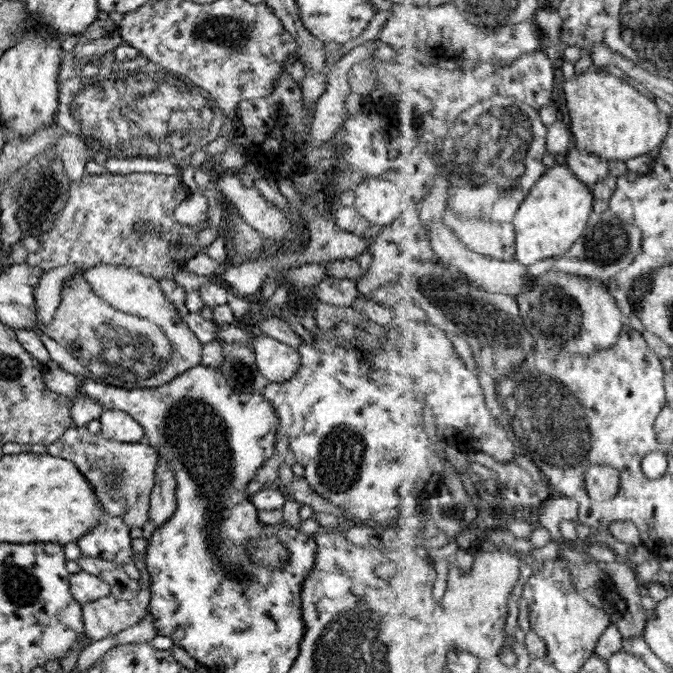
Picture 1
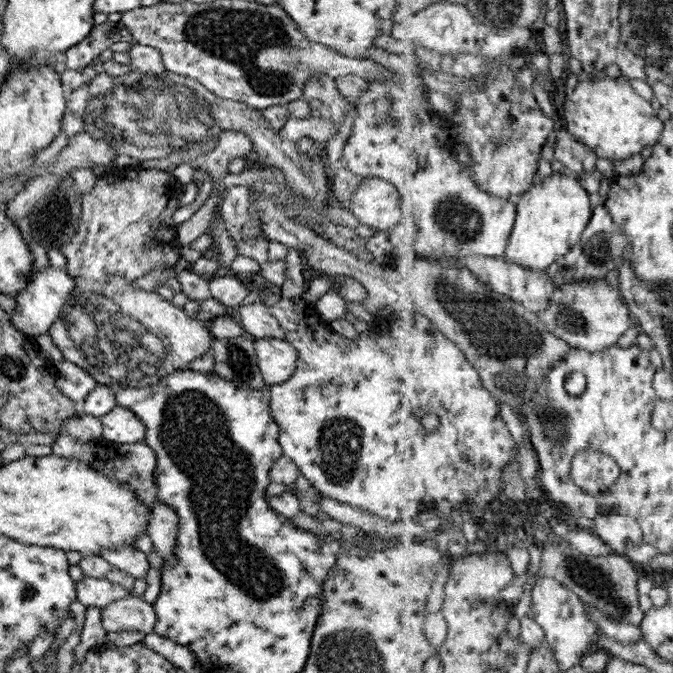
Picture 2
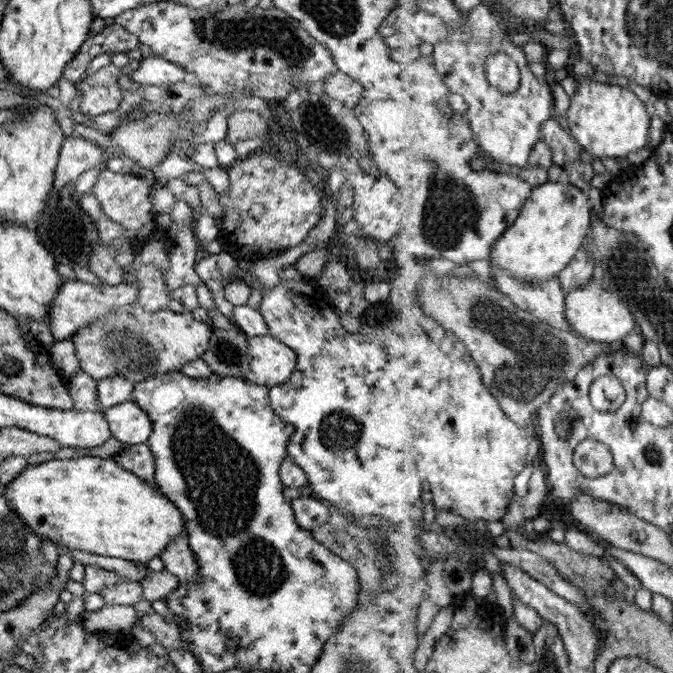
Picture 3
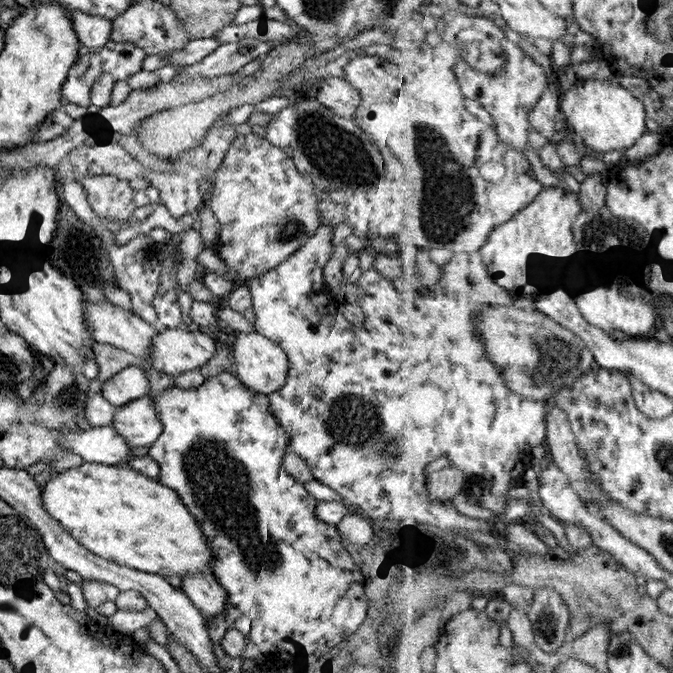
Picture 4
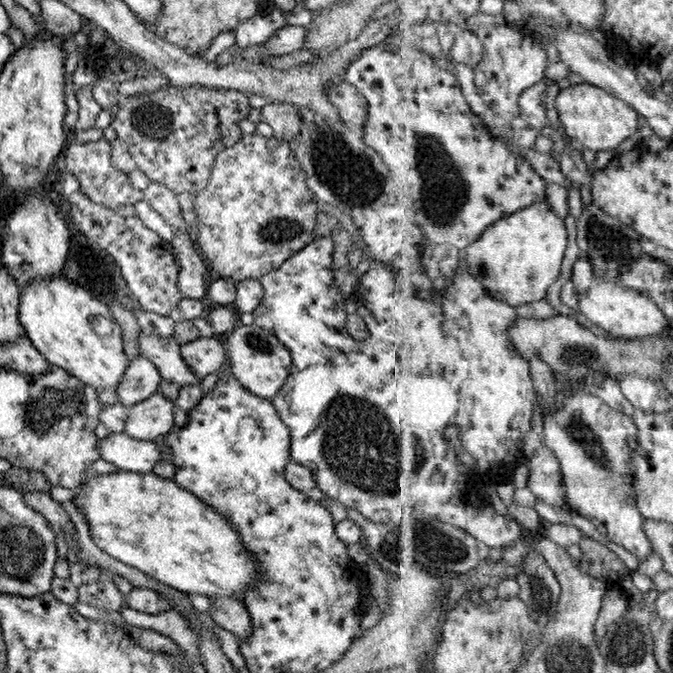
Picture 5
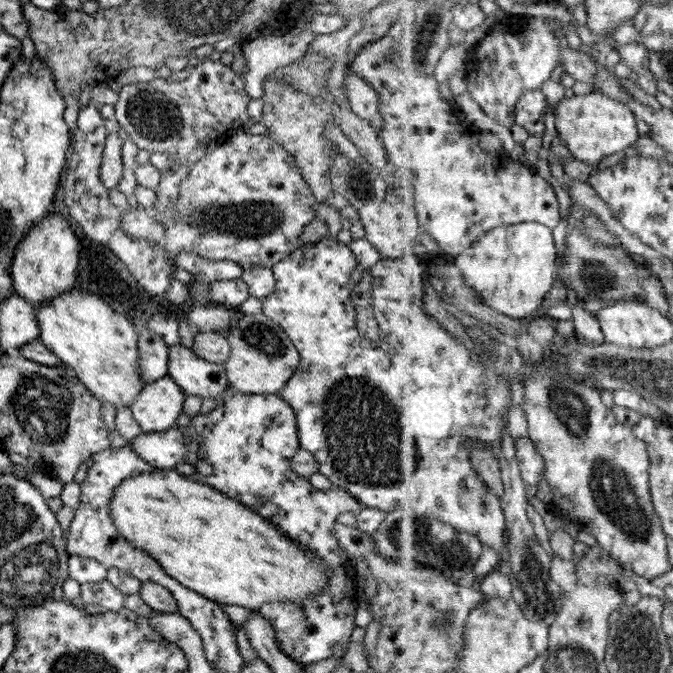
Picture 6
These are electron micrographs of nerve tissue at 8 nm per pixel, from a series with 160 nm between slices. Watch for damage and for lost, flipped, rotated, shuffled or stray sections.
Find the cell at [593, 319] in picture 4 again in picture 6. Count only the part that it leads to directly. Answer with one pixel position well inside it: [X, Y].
[631, 324]

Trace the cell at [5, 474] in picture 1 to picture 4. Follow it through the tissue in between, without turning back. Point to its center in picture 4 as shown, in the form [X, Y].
[113, 511]

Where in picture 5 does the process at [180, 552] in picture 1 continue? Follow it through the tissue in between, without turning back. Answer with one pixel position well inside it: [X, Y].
[232, 453]

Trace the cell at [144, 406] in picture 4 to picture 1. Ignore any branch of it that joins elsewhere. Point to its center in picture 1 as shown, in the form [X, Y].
[116, 425]

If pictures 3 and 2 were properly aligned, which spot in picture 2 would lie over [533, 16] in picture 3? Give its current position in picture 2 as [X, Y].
[533, 16]

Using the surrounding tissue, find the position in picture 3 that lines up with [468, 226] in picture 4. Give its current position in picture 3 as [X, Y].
[466, 232]

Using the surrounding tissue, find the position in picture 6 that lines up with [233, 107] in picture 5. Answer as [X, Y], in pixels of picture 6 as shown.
[233, 99]

